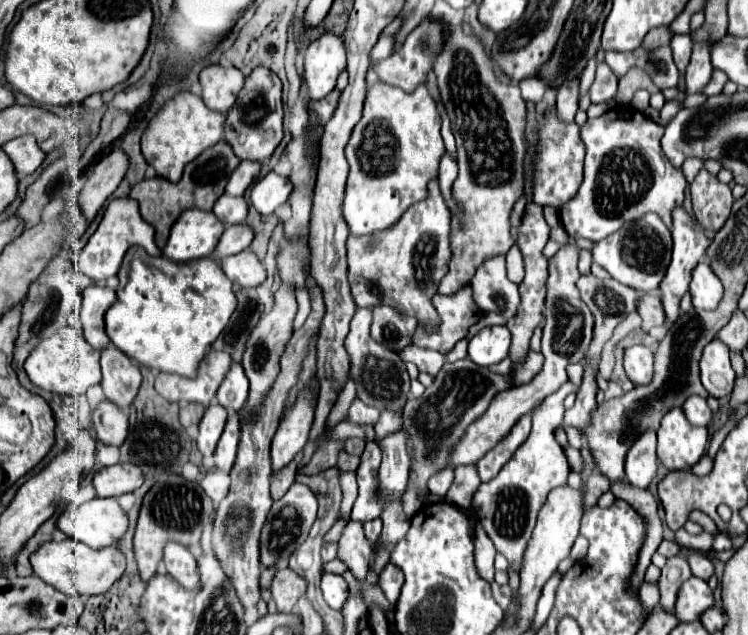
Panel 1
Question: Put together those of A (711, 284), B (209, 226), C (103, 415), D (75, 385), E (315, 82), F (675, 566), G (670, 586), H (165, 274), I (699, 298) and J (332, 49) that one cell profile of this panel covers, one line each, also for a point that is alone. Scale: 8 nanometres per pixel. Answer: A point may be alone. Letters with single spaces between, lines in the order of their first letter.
A I
B
C
D
E J
F G
H

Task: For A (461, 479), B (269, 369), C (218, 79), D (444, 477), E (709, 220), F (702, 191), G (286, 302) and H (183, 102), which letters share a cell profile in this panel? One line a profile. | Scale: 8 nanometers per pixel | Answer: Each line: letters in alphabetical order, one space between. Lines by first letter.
A
B G
C
D
E F
H

